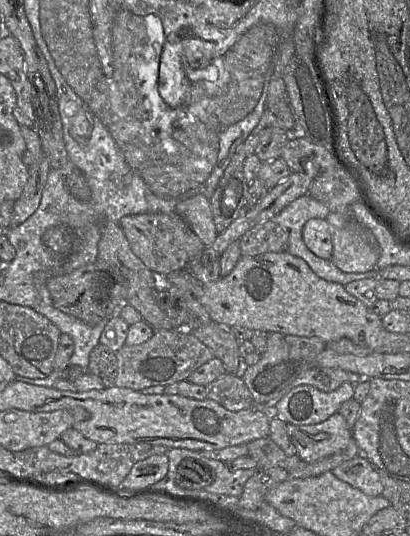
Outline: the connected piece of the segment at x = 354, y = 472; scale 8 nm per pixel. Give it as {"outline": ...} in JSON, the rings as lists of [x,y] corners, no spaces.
{"outline":[[[362,453],[351,460],[344,461],[332,472],[337,478],[349,483],[368,496],[382,495],[383,485],[379,473]]]}

